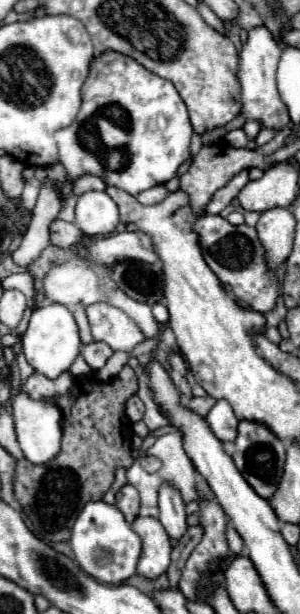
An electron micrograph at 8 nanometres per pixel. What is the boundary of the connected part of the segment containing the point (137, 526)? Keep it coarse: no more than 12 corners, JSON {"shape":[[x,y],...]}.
{"shape":[[155,517],[131,527],[143,541],[137,573],[157,579],[169,567],[169,535]]}

